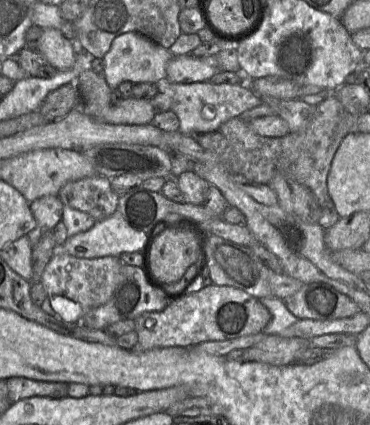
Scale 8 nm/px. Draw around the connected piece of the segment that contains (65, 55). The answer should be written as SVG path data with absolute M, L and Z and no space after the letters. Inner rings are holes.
M46 28L39 40L38 49L57 70L73 67L77 52L71 40L64 37L60 29Z

